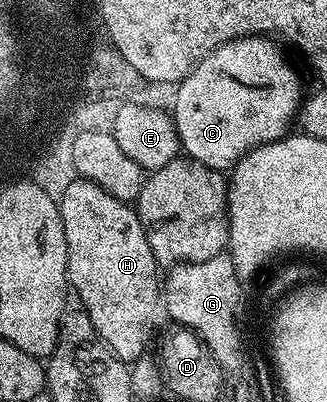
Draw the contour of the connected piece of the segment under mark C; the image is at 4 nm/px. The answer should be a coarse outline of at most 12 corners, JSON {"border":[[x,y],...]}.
{"border":[[234,37],[178,82],[182,152],[227,171],[288,132],[299,77]]}

